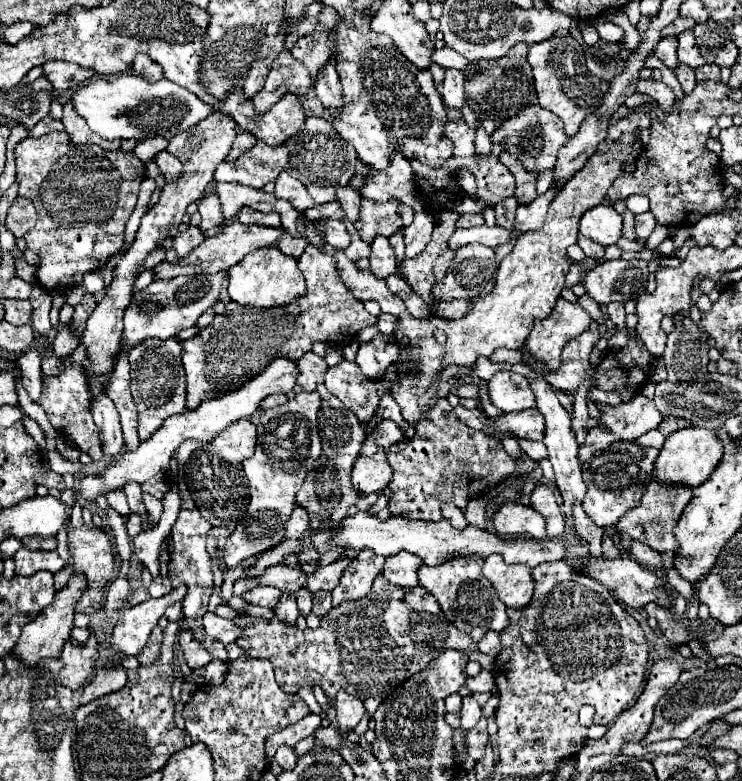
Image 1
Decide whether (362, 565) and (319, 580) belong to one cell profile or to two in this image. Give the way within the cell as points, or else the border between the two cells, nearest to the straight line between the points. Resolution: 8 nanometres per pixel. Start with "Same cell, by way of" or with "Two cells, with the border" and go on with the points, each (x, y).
Two cells, with the border (331, 592), (340, 584), (342, 575), (345, 573), (345, 570), (348, 569), (348, 567), (350, 566), (350, 563), (353, 561), (353, 558)

